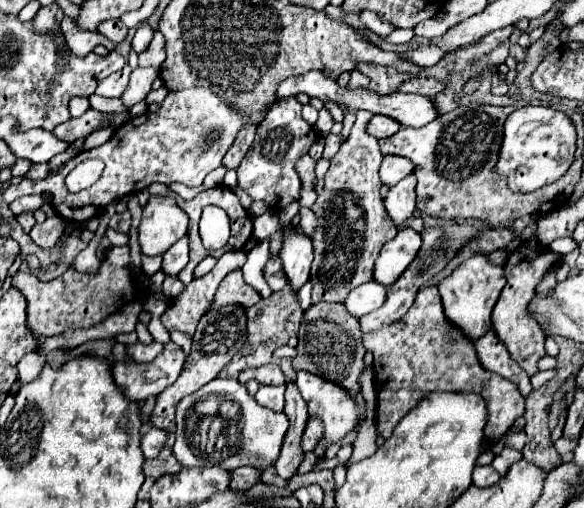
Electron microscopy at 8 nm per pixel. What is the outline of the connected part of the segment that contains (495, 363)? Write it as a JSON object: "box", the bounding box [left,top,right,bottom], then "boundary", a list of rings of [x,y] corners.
{"box":[475,329,531,395],"boundary":[[[489,329],[485,333],[485,337],[479,337],[479,341],[475,343],[477,347],[477,355],[479,355],[479,361],[485,369],[493,371],[493,373],[499,373],[501,377],[513,381],[521,395],[529,395],[531,391],[531,381],[527,377],[527,373],[523,373],[523,369],[519,369],[519,365],[515,363],[515,359],[507,353],[507,347],[495,337],[495,331]]]}

